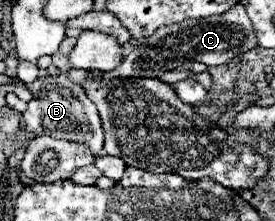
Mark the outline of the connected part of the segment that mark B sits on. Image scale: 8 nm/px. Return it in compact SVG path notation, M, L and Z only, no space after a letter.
M63 73L63 75L45 75L45 77L39 77L35 83L27 83L25 87L33 93L33 99L29 101L27 111L23 113L23 119L25 119L29 131L33 131L35 135L51 135L55 139L67 139L67 141L87 145L87 149L91 151L93 157L99 157L103 153L103 127L101 127L101 121L99 121L99 113L97 113L93 101L85 97L83 87L77 85L77 83L71 83L67 79L67 73Z

